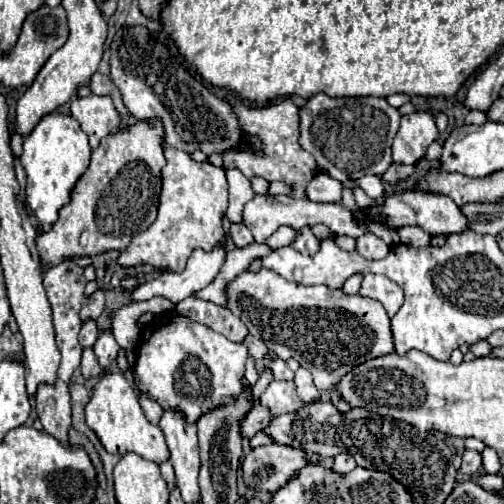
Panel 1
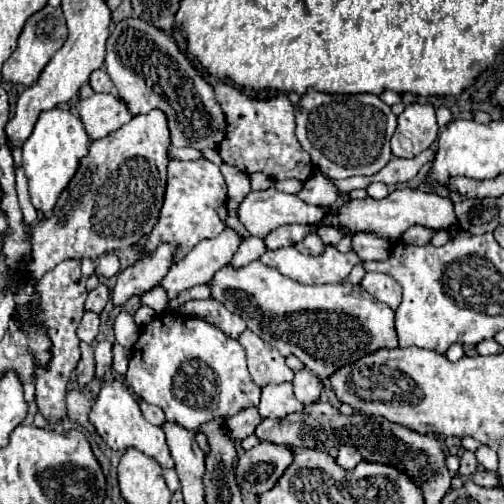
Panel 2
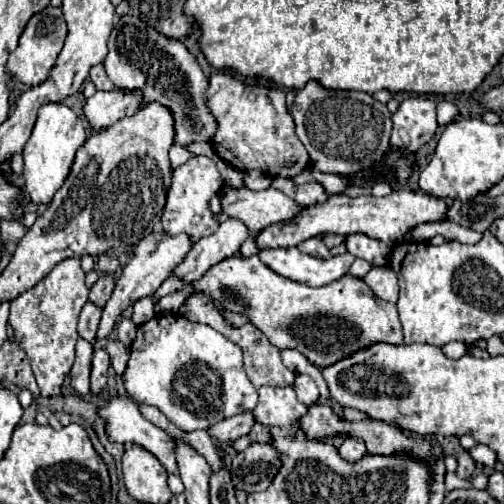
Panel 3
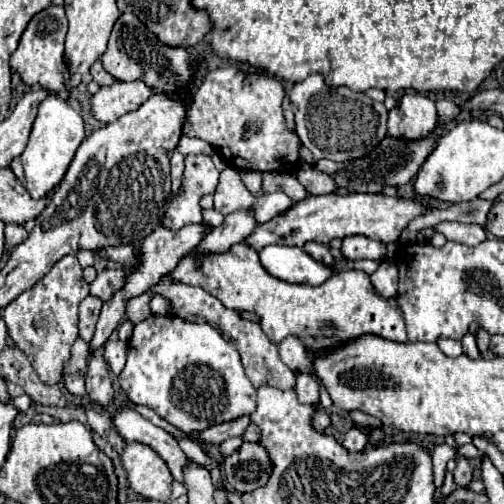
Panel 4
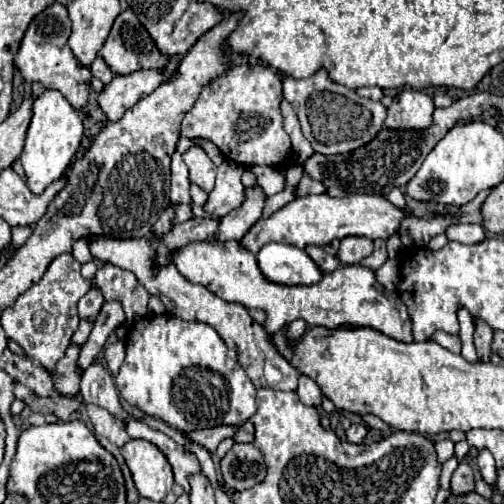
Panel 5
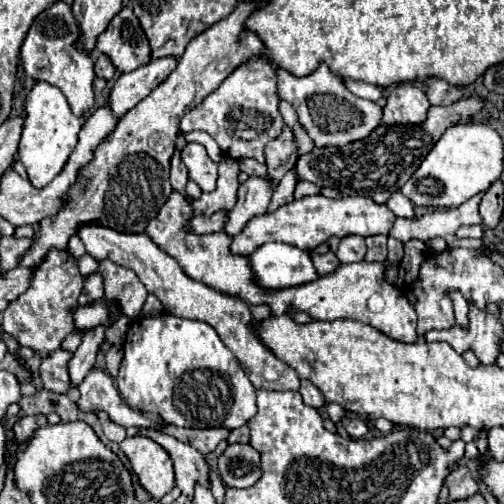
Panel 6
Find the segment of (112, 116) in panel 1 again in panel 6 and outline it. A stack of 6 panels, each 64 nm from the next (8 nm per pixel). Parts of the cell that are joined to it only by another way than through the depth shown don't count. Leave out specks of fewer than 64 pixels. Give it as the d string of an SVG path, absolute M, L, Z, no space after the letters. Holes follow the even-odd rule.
M158 58L128 74L120 74L108 96L108 108L114 118L124 116L142 98L146 98L158 84L162 84L176 68L176 58Z

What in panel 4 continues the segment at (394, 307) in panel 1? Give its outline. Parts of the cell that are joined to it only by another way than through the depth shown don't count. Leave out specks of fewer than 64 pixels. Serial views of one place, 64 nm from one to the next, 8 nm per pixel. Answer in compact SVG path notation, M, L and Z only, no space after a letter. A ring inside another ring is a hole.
M384 260L378 270L374 274L370 274L370 282L374 286L374 290L382 296L382 298L394 298L396 290L398 290L398 268L394 262Z

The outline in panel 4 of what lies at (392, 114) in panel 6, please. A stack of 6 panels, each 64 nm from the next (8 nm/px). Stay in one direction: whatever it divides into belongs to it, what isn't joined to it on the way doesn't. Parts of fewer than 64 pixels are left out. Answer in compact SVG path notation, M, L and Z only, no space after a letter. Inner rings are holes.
M406 94L390 112L388 134L392 138L422 140L436 128L436 106L428 96Z

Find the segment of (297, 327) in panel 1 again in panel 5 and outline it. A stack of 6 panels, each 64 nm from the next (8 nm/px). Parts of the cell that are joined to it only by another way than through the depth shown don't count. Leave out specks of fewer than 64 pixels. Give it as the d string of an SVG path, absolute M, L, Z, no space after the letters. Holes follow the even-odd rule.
M194 242L186 248L172 254L172 262L176 264L178 272L192 284L202 284L216 296L226 302L242 304L244 308L258 308L266 312L264 330L268 336L274 336L294 320L304 320L308 328L328 328L336 330L342 326L352 328L374 328L388 338L410 342L410 320L404 308L404 302L398 294L386 292L374 278L370 268L362 266L340 266L338 270L326 274L320 284L312 286L286 286L270 282L262 270L258 268L256 256L248 252L244 246L236 242L216 244L216 242Z

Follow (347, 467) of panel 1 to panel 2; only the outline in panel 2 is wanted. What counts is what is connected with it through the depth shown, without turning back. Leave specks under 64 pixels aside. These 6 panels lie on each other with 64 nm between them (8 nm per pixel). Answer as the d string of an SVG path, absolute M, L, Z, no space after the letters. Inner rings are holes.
M342 446L342 448L338 450L336 462L338 462L338 466L342 466L344 470L352 470L352 468L354 468L354 466L360 462L360 454L356 452L356 448Z

